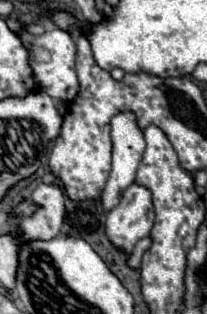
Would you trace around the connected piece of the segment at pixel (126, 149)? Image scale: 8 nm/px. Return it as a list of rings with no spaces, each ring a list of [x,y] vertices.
[[[121,111],[111,119],[111,143],[113,167],[101,195],[105,211],[111,211],[121,201],[121,193],[135,181],[135,171],[143,157],[145,139],[133,111]]]

